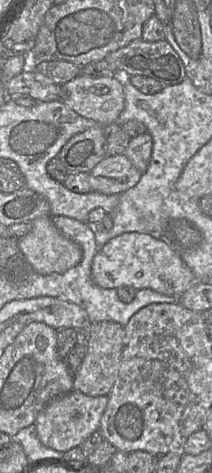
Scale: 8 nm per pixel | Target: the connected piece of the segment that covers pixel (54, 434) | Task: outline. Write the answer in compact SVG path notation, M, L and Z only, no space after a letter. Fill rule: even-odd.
M74 390L53 399L36 417L34 424L38 439L44 446L62 453L79 447L91 434L99 430L108 400L107 395L91 397Z

